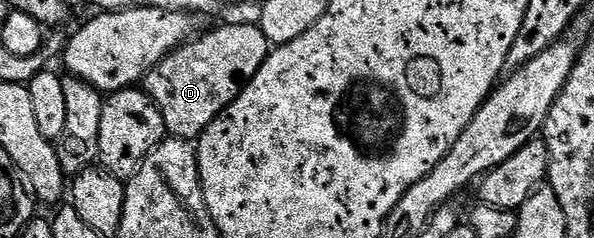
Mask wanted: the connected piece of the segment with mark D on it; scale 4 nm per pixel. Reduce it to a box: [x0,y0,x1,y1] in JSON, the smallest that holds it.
[143,22,271,139]

